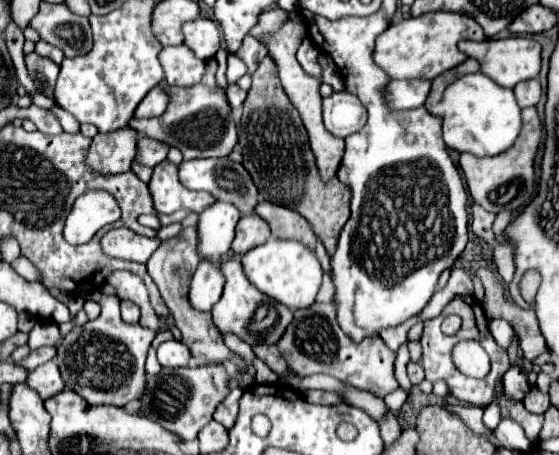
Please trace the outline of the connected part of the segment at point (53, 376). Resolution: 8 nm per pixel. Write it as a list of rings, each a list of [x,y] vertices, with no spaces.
[[[47,362],[39,368],[35,368],[33,372],[29,372],[29,378],[27,378],[27,384],[37,390],[37,394],[47,400],[51,398],[53,394],[59,394],[65,384],[61,380],[61,374],[59,374],[59,368],[55,362]]]

